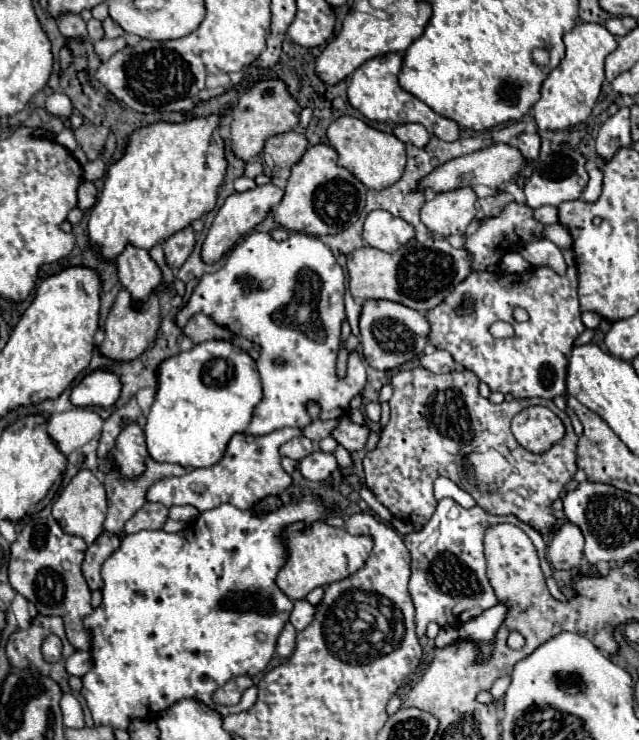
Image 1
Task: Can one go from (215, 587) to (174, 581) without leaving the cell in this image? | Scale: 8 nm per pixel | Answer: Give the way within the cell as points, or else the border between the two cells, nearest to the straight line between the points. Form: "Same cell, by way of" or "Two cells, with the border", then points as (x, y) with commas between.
Same cell, by way of (195, 586)

